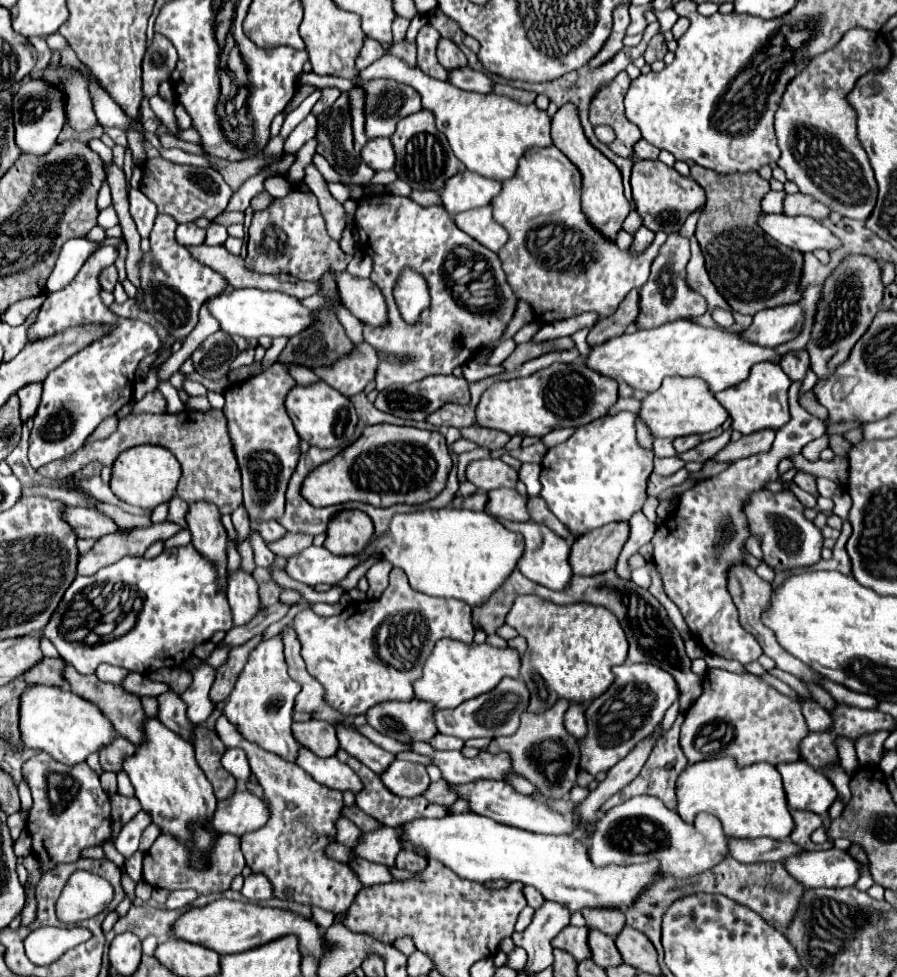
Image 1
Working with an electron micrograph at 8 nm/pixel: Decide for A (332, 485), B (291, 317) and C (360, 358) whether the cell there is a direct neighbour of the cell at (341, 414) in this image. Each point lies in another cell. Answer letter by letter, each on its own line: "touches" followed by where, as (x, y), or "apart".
A: touches (349, 444)
B: apart
C: touches (335, 388)

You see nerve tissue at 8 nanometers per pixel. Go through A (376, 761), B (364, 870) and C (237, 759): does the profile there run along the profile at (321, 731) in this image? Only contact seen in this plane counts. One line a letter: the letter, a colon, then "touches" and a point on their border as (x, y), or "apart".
A: touches (337, 736)
B: apart
C: apart

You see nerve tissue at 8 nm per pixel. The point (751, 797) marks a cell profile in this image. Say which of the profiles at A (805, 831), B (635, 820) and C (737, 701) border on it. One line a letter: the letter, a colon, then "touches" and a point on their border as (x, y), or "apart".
A: touches (794, 823)
B: touches (707, 813)
C: touches (734, 760)

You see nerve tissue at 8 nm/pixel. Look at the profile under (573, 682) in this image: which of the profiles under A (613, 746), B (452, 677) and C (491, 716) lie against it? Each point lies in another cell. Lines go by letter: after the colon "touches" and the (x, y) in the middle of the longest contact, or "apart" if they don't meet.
A: touches (610, 685)
B: touches (520, 665)
C: touches (527, 691)

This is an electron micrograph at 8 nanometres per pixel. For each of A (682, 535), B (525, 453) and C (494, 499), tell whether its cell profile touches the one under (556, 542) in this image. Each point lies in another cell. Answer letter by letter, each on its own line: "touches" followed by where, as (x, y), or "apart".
A: apart
B: apart
C: touches (514, 521)

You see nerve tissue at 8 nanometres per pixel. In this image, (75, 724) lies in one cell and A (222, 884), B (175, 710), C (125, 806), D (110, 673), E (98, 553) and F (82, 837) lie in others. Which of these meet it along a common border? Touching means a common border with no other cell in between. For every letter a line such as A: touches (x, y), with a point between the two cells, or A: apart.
A: apart
B: apart
C: apart
D: apart
E: apart
F: touches (58, 759)

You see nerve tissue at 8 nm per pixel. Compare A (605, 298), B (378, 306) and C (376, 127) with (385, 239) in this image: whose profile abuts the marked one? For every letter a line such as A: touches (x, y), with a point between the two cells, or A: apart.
A: touches (507, 278)
B: touches (386, 304)
C: apart

